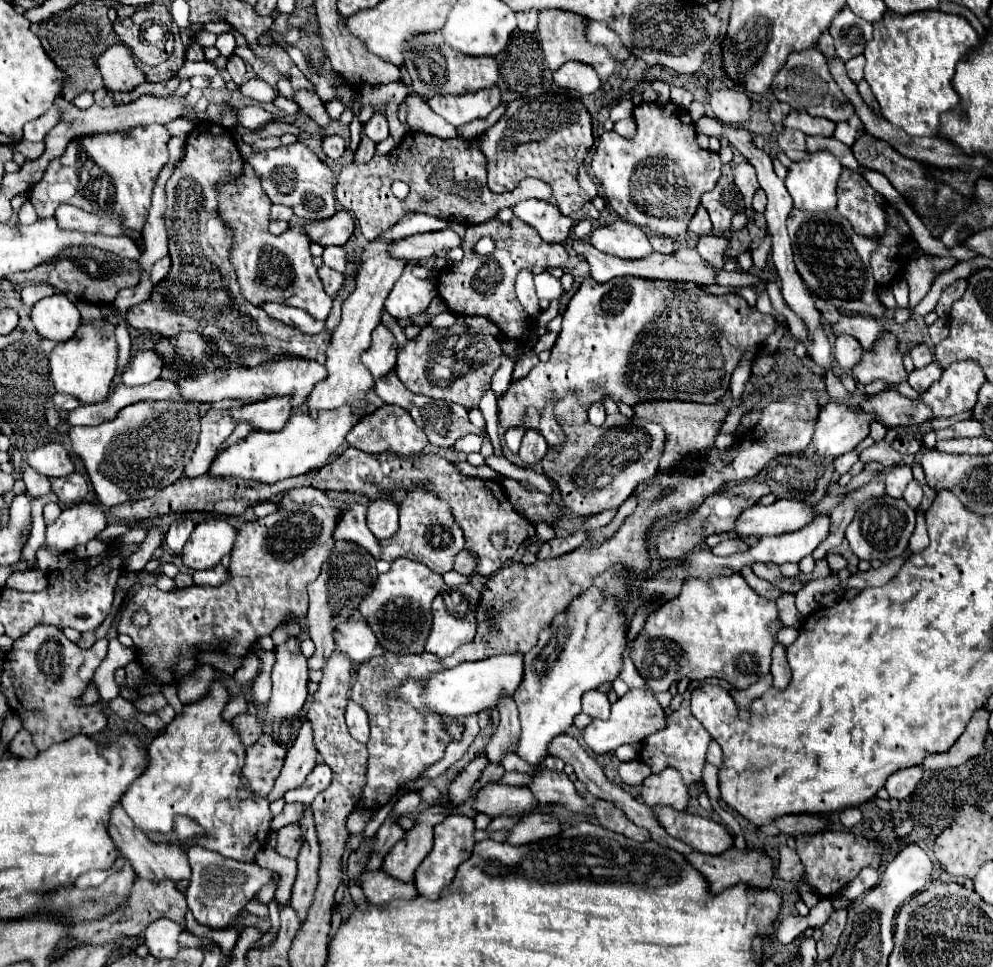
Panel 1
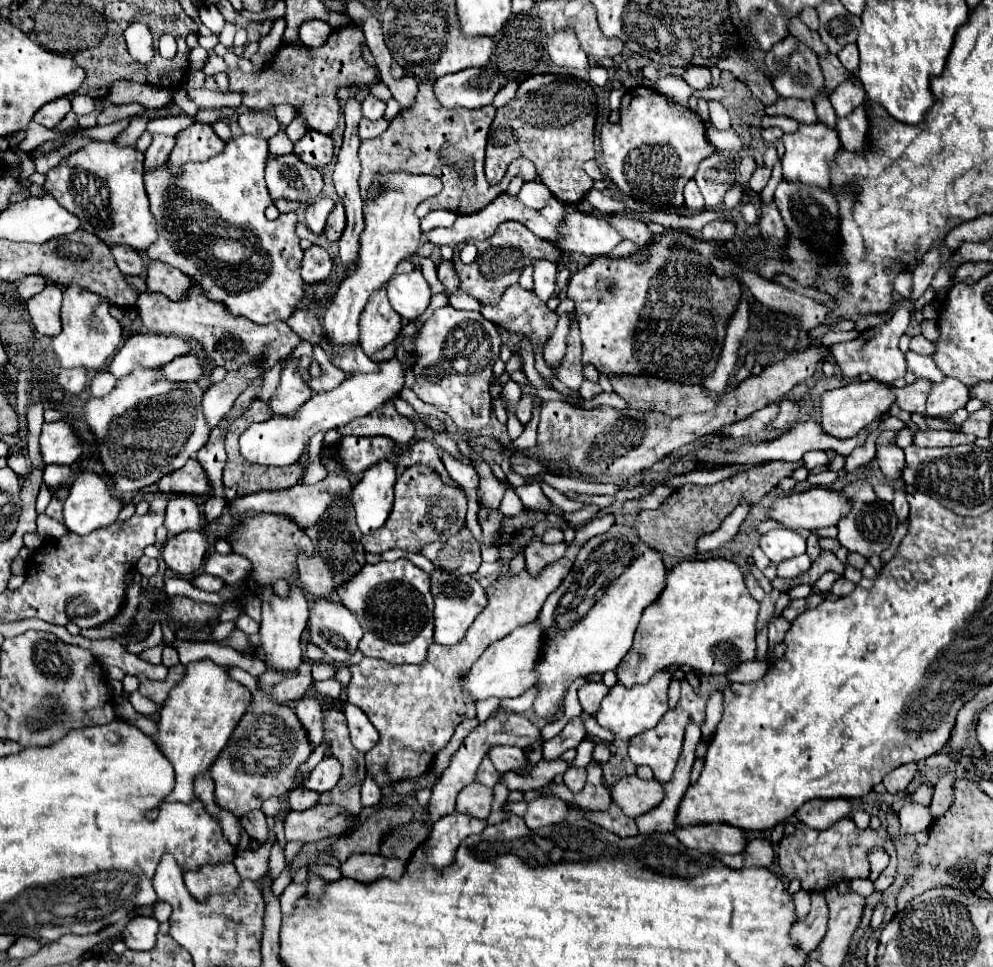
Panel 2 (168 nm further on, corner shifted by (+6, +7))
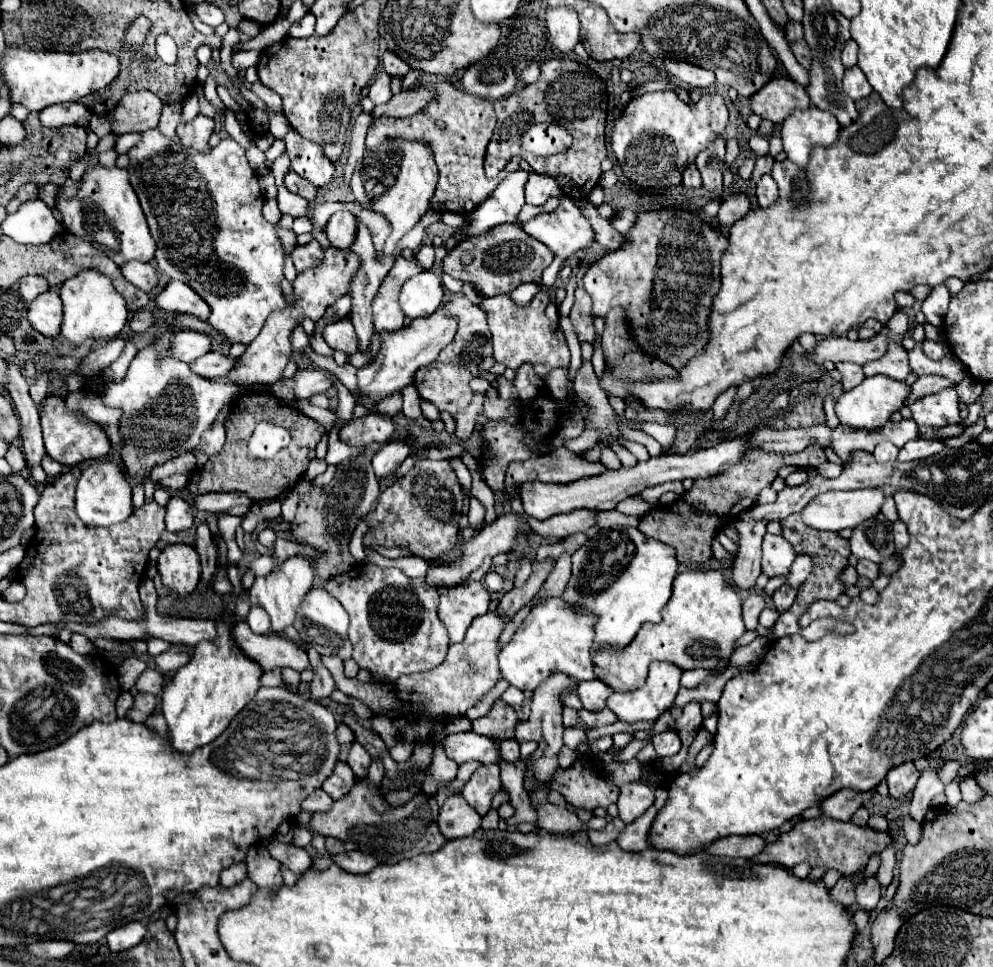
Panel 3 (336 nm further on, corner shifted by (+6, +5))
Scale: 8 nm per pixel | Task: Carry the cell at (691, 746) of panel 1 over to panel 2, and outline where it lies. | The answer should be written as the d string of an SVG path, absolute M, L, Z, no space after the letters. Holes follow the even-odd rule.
M704 675L700 678L699 690L696 692L690 682L684 678L682 680L682 696L676 704L674 710L668 710L664 714L664 718L658 722L658 726L650 728L650 730L644 730L642 734L638 734L636 738L630 740L630 746L628 746L628 752L630 752L630 760L640 766L640 764L646 764L654 770L654 778L658 782L668 782L672 780L674 776L674 768L676 768L676 762L680 758L680 752L682 752L682 742L684 742L684 732L686 732L686 726L690 722L696 722L698 726L704 724L704 708L706 708L706 702L708 702L709 695L712 691L724 691L727 685L730 684L730 680L724 675Z

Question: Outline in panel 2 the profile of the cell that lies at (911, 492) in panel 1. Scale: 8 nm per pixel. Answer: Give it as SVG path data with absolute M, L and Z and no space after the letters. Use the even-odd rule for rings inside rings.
M904 488L894 490L894 510L896 510L900 522L908 518L908 500L906 500L906 490Z

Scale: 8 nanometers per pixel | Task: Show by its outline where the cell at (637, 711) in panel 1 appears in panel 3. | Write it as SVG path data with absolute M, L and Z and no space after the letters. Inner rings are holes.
M652 662L644 686L632 692L614 692L608 698L608 708L612 708L622 722L656 720L672 706L680 690L680 676L682 670L674 664Z

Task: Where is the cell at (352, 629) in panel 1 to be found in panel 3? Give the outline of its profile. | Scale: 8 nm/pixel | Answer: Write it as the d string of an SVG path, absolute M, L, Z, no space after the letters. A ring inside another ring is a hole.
M310 588L304 596L304 602L296 610L294 628L298 630L304 644L312 646L320 654L334 654L342 660L352 656L352 642L348 640L348 614L336 598L332 598L324 588Z

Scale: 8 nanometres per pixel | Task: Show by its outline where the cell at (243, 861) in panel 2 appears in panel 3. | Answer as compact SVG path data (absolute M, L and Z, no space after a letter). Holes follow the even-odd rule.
M242 862L242 864L234 864L234 866L230 866L230 868L226 868L222 874L220 874L220 886L222 888L232 888L232 886L236 886L236 884L240 884L244 878L246 878L246 864Z

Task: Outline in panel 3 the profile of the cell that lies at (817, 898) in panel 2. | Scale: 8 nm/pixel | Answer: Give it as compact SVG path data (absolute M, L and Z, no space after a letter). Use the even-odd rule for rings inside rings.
M840 878L836 882L836 886L832 888L832 898L840 900L844 906L852 906L856 902L856 894L854 894L854 884L848 878Z

